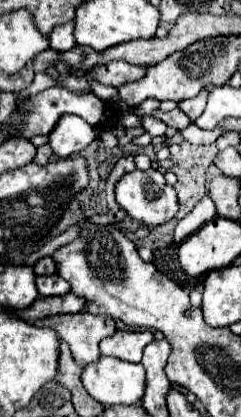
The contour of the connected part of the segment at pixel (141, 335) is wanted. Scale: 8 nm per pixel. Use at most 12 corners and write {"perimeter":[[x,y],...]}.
{"perimeter":[[115,331],[99,347],[129,363],[139,363],[151,331]]}

